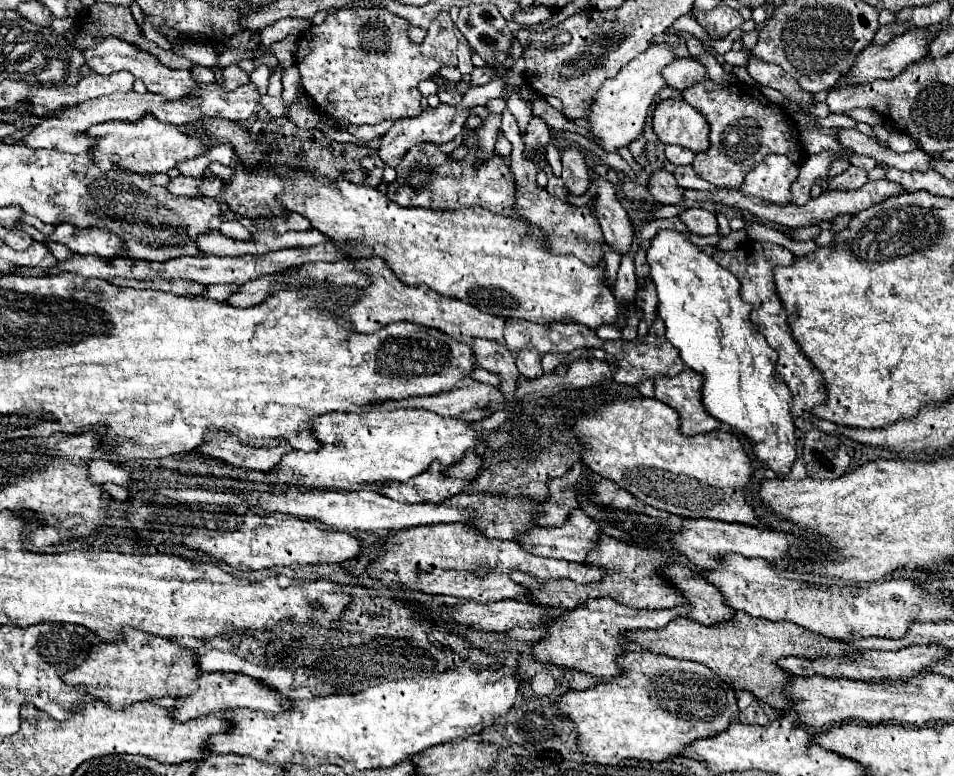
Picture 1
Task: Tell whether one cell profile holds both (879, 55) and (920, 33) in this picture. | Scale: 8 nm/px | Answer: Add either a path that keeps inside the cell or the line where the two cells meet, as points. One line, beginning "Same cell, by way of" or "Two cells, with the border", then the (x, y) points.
Same cell, by way of (899, 48)

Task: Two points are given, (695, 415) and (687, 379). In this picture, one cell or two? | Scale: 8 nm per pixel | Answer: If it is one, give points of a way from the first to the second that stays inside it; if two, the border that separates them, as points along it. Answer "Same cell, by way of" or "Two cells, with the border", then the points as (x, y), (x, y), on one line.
Same cell, by way of (690, 393)

